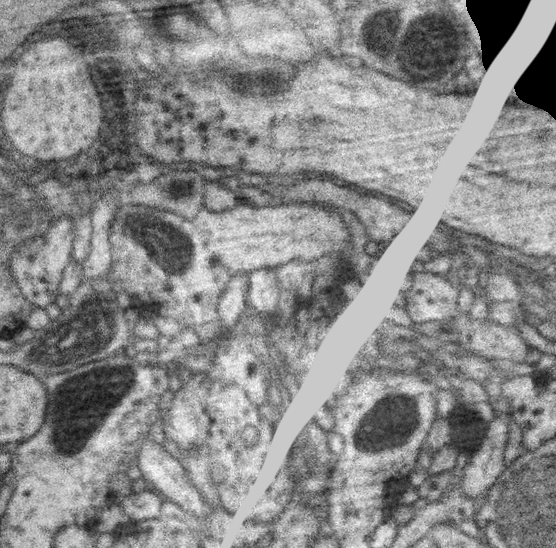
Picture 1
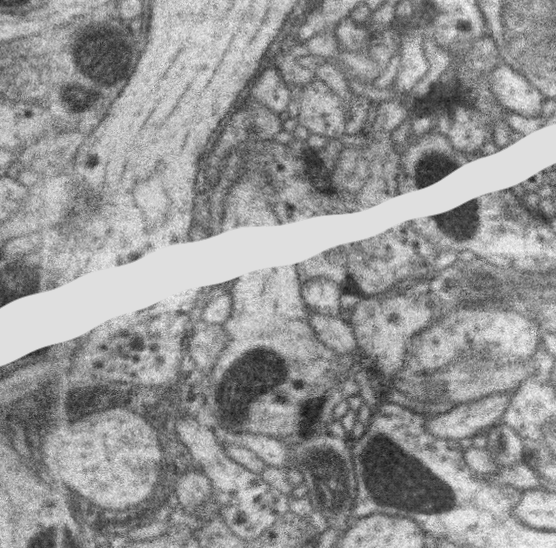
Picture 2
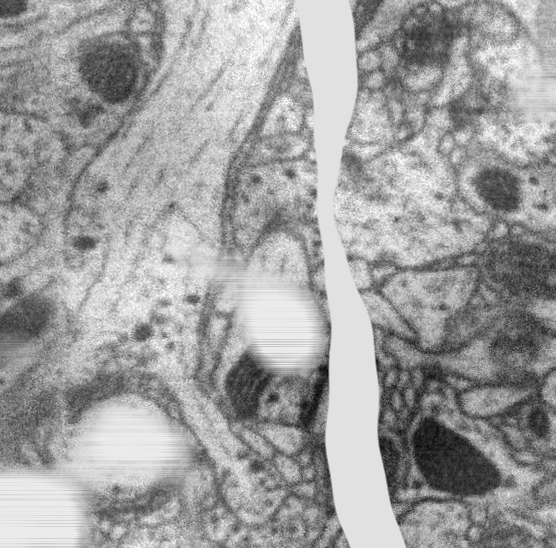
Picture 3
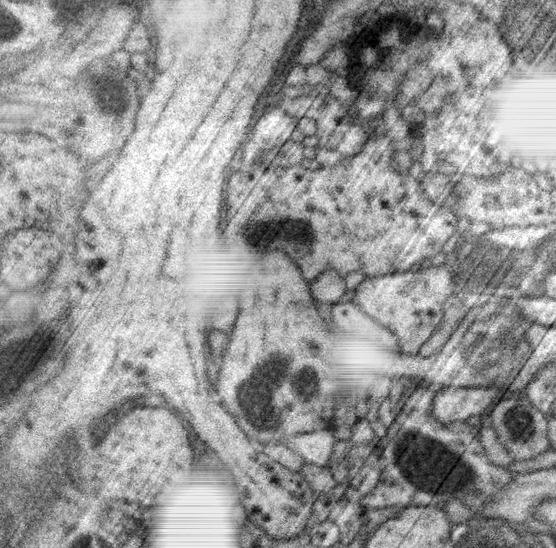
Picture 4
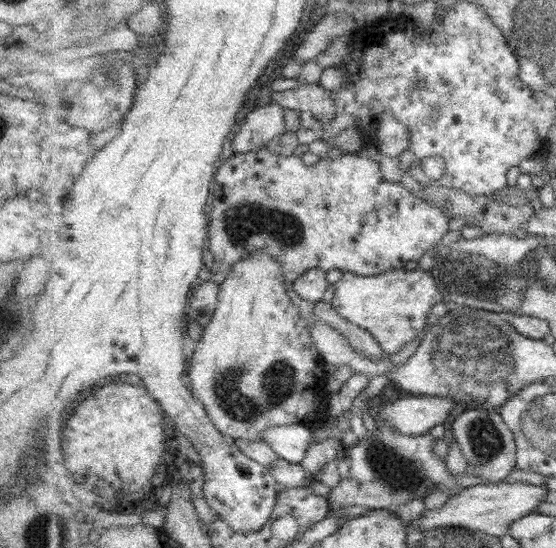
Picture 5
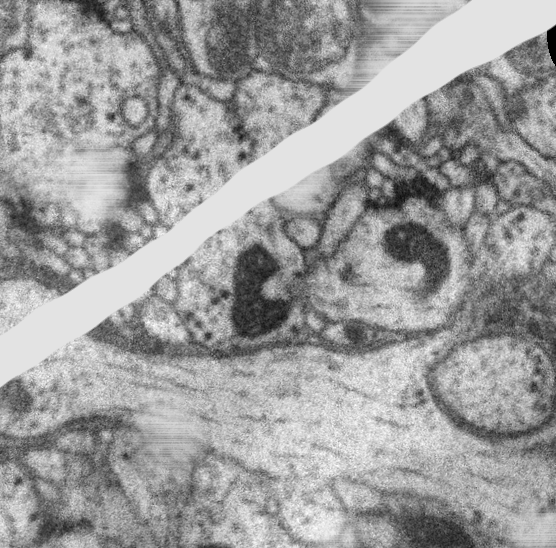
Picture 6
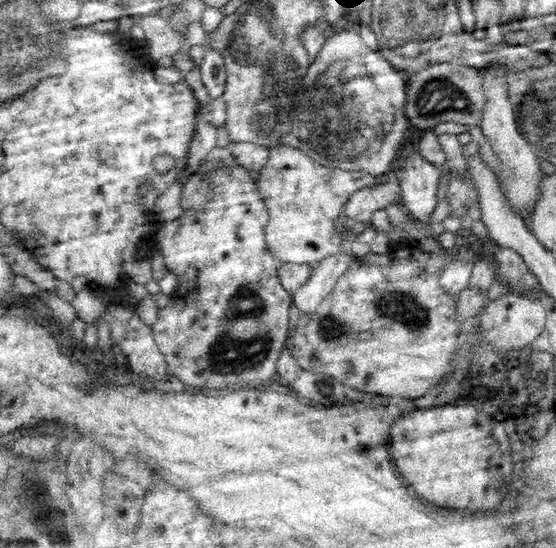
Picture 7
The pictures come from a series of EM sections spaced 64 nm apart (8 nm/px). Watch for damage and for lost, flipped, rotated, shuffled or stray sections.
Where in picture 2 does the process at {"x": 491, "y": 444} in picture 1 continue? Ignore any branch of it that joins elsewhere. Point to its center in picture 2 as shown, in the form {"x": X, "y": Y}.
{"x": 515, "y": 92}

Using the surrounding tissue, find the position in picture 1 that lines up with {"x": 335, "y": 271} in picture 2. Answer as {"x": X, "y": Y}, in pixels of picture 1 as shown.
{"x": 281, "y": 303}

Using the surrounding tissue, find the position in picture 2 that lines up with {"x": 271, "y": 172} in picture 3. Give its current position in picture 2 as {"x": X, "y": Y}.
{"x": 246, "y": 150}

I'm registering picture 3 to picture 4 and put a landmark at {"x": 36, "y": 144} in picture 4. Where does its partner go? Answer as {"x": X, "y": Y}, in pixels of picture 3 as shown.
{"x": 28, "y": 121}

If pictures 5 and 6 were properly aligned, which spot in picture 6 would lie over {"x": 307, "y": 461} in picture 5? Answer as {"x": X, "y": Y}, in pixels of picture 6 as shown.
{"x": 469, "y": 189}

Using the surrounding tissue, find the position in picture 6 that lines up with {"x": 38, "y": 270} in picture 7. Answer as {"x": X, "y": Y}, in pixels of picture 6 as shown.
{"x": 32, "y": 238}

